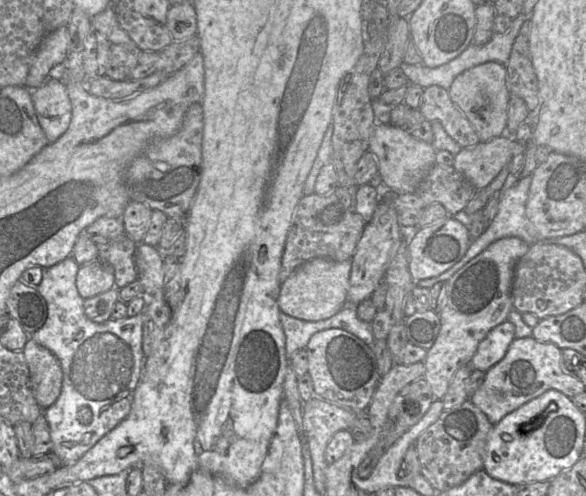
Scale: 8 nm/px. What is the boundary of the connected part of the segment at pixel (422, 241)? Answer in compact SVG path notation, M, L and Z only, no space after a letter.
M447 216L420 229L413 236L408 248L408 269L414 282L437 277L455 265L467 252L470 242L466 226Z

